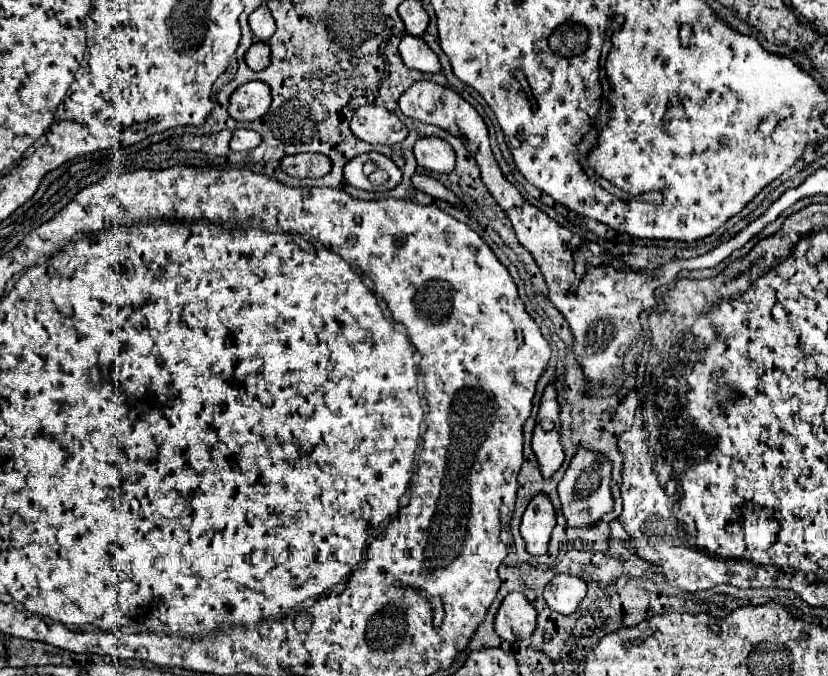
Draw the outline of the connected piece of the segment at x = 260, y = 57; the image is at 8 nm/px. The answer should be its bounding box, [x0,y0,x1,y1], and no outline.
[244,42,270,72]

